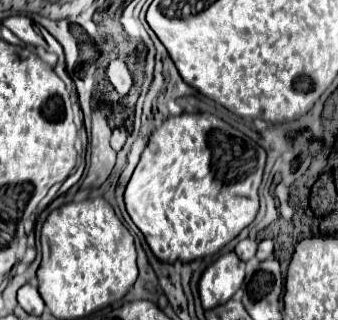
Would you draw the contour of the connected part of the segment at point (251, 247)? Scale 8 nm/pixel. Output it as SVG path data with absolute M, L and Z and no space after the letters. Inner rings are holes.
M241 239L235 247L235 253L239 255L239 259L243 261L249 261L251 257L255 257L255 251L257 251L257 243L251 241L251 239Z

